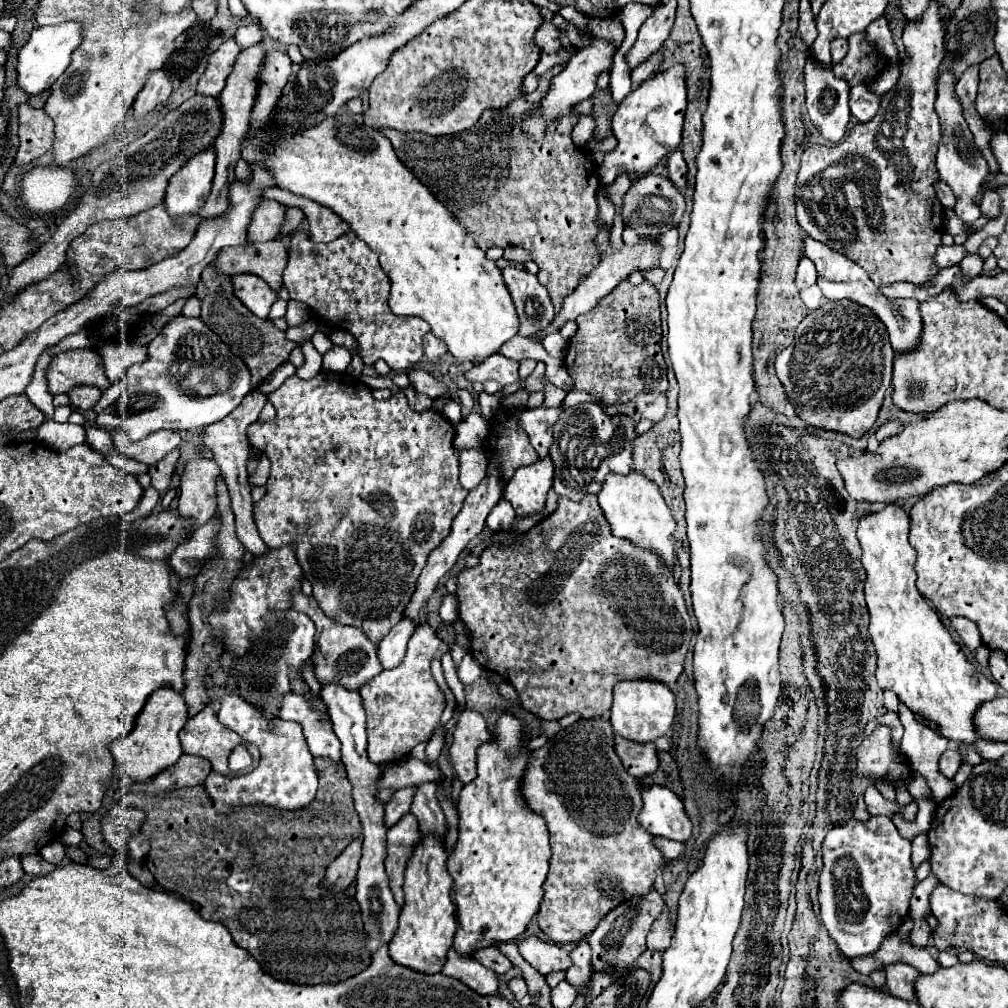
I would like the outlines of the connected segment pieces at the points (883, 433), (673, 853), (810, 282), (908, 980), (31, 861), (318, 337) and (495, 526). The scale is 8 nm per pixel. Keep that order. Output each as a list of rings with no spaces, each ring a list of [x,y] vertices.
[[[888,420],[876,430],[876,438],[878,438],[878,442],[882,442],[884,438],[888,438],[892,434],[898,434],[900,430],[902,430],[902,424],[898,420]]]
[[[666,840],[662,844],[662,852],[666,858],[678,858],[682,852],[684,852],[684,846],[680,842],[674,842],[674,840]]]
[[[800,258],[800,264],[798,264],[798,272],[796,272],[796,286],[800,290],[804,288],[810,288],[816,284],[816,268],[814,268],[814,262],[810,258]]]
[[[898,962],[898,964],[884,966],[884,974],[886,974],[888,992],[904,1000],[916,1000],[912,998],[912,982],[916,980],[916,974],[920,974],[916,968]]]
[[[28,854],[28,856],[22,856],[20,860],[22,860],[24,872],[30,876],[44,876],[44,874],[50,874],[56,870],[56,866],[46,862],[40,854]]]
[[[316,332],[316,334],[312,336],[312,344],[316,346],[316,350],[318,350],[320,354],[326,354],[326,352],[334,346],[334,342],[332,342],[326,334],[322,334],[322,332]]]
[[[502,498],[502,500],[494,506],[494,510],[490,512],[490,516],[488,516],[488,520],[486,520],[486,526],[488,526],[490,530],[494,530],[494,532],[506,530],[506,528],[512,526],[514,516],[516,516],[516,514],[514,514],[510,502]]]

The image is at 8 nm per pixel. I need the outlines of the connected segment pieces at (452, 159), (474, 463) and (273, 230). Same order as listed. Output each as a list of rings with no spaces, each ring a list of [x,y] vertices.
[[[566,64],[554,66],[550,72],[546,72],[544,76],[540,76],[538,88],[536,88],[532,94],[528,94],[528,96],[524,96],[524,98],[518,98],[516,102],[508,104],[504,110],[486,110],[486,112],[482,114],[480,122],[476,122],[476,126],[472,126],[470,130],[464,130],[464,132],[460,132],[460,134],[432,138],[432,136],[426,136],[426,134],[400,134],[400,132],[396,132],[396,130],[382,130],[382,134],[392,142],[394,152],[396,152],[396,156],[400,158],[400,162],[402,162],[410,172],[414,172],[416,178],[418,178],[422,184],[426,184],[428,190],[454,214],[454,218],[466,228],[466,236],[470,236],[470,238],[478,244],[480,250],[488,250],[488,248],[492,248],[492,246],[496,246],[496,248],[520,246],[520,248],[524,248],[524,250],[528,250],[528,252],[532,254],[532,260],[534,260],[534,262],[538,264],[538,268],[540,268],[538,280],[540,280],[540,284],[546,286],[546,290],[548,290],[548,294],[550,294],[550,298],[552,298],[554,310],[560,310],[564,298],[576,290],[576,286],[592,272],[592,268],[598,266],[598,262],[600,262],[600,250],[598,250],[598,246],[596,246],[596,236],[598,236],[600,230],[604,230],[604,228],[598,224],[598,204],[596,204],[596,192],[598,192],[598,186],[600,186],[600,180],[598,180],[598,166],[596,166],[596,162],[588,156],[588,152],[586,152],[584,148],[576,148],[576,146],[572,144],[572,138],[570,138],[572,126],[576,124],[576,116],[564,116],[564,118],[560,118],[558,122],[554,122],[554,124],[548,128],[546,140],[544,140],[540,146],[536,146],[536,142],[532,142],[532,138],[524,138],[524,134],[522,134],[522,130],[520,130],[520,122],[522,122],[524,114],[538,106],[540,98],[548,92],[548,84],[550,84],[552,76],[558,74],[564,66],[566,66]]]
[[[464,450],[460,462],[460,484],[466,490],[472,490],[480,484],[484,474],[486,474],[486,454],[480,454],[478,450]]]
[[[266,200],[260,210],[252,216],[252,226],[248,228],[248,242],[266,242],[278,238],[282,224],[286,222],[286,206],[276,200]]]

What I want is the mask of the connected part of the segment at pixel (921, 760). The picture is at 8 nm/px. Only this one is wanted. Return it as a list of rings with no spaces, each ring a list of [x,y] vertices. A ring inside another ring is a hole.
[[[902,702],[898,704],[898,714],[900,714],[900,720],[902,720],[902,724],[904,724],[904,738],[902,738],[902,742],[900,742],[900,750],[902,750],[904,756],[910,760],[912,770],[914,770],[916,774],[920,774],[920,776],[928,782],[928,788],[930,788],[930,792],[932,792],[932,798],[934,798],[936,802],[944,802],[946,798],[950,798],[950,796],[956,792],[954,780],[952,780],[952,778],[946,778],[946,776],[940,772],[940,768],[938,768],[938,760],[940,760],[942,752],[948,748],[948,740],[946,740],[940,732],[936,732],[936,730],[932,730],[930,726],[918,722],[918,720],[916,720],[916,714],[914,714],[912,710],[908,710]]]

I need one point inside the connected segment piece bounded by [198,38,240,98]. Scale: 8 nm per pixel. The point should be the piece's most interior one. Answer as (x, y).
(220, 64)

